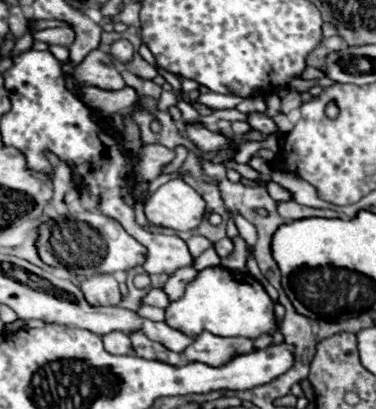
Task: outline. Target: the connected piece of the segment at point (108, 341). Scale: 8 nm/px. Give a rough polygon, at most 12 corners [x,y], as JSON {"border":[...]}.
{"border":[[126,332],[102,336],[110,354],[134,354]]}

